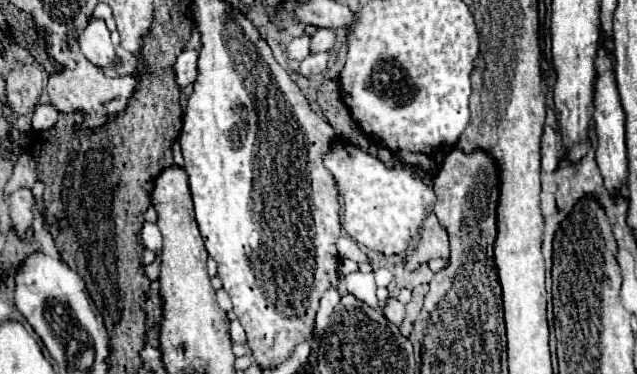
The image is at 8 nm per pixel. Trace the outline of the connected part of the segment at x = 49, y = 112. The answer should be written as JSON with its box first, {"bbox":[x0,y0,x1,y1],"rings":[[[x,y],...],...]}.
{"bbox":[33,104,57,132],"rings":[[[41,104],[35,108],[33,112],[33,130],[39,132],[39,130],[49,130],[53,128],[53,124],[57,122],[57,110],[51,106],[51,104]]]}

